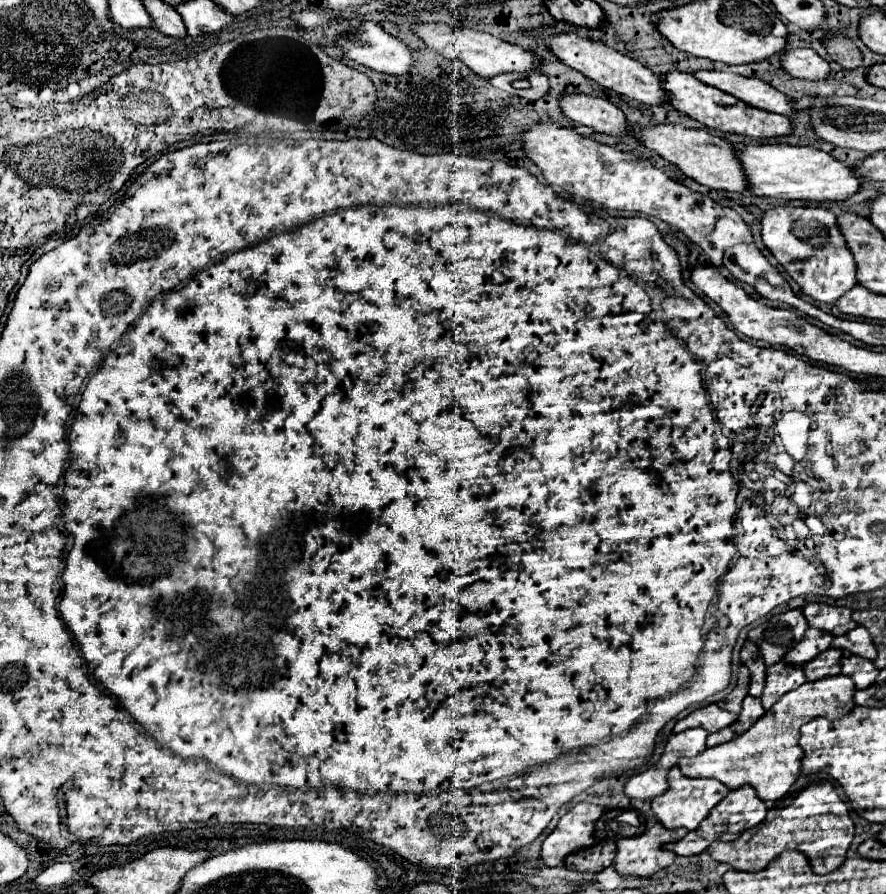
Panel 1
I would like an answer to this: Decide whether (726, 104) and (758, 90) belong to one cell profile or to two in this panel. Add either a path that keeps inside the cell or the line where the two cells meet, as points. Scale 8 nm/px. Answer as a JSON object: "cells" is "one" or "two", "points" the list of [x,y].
{"cells":"two","points":[[693,73],[698,81],[710,85],[710,87],[720,89],[724,93],[729,93],[736,97],[736,99],[746,103],[746,105],[790,117]]}

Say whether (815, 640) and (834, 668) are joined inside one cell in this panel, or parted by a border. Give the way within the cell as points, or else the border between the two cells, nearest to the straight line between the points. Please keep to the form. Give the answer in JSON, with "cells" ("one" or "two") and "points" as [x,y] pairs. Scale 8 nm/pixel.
{"cells":"two","points":[[803,666],[832,646]]}

